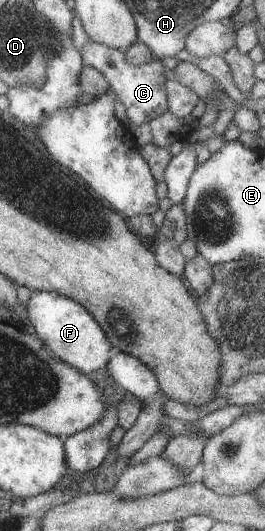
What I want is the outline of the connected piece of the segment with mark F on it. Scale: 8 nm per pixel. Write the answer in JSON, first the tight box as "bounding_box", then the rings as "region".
{"bounding_box":[25,290,112,375],"region":[[[37,290],[25,304],[28,312],[26,326],[40,337],[45,347],[53,351],[61,361],[92,375],[106,367],[112,345],[104,329],[78,301],[57,292]]]}

